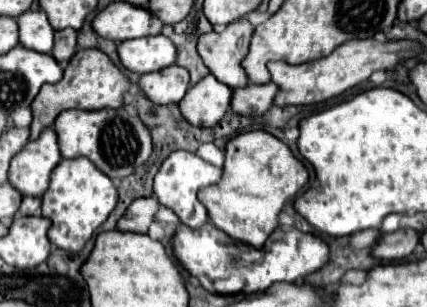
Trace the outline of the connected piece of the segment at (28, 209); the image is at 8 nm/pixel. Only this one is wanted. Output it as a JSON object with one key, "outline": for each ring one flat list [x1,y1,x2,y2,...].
{"outline":[[22,198,20,214,22,216,38,216,40,214,40,198]]}

